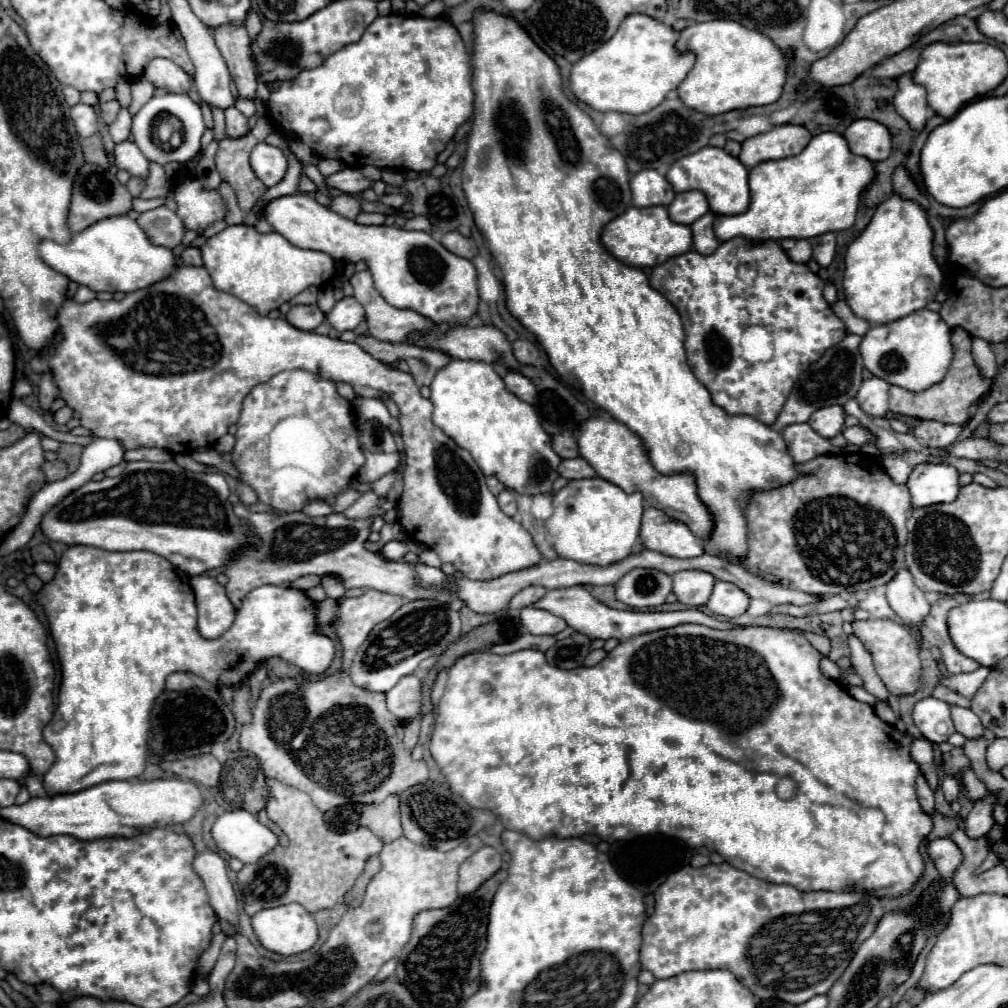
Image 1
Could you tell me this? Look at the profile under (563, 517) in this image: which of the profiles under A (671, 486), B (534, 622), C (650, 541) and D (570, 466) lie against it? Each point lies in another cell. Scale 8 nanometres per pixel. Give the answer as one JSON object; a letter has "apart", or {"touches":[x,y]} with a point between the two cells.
{"A":{"touches":[623,489]},"B":"apart","C":{"touches":[640,524]},"D":{"touches":[582,478]}}

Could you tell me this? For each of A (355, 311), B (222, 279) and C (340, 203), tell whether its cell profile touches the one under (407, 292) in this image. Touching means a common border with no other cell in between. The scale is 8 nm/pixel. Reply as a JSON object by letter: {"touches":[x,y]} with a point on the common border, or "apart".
{"A":"apart","B":{"touches":[305,248]},"C":{"touches":[340,215]}}

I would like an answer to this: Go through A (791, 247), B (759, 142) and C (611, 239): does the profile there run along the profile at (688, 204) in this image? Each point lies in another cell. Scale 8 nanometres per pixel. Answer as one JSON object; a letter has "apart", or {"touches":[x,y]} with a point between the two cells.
{"A":"apart","B":"apart","C":{"touches":[675,221]}}

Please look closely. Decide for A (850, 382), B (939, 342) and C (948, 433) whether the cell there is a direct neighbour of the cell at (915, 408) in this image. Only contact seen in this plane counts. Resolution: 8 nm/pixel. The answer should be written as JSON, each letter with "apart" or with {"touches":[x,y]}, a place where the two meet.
{"A":"apart","B":{"touches":[938,381]},"C":{"touches":[942,422]}}

